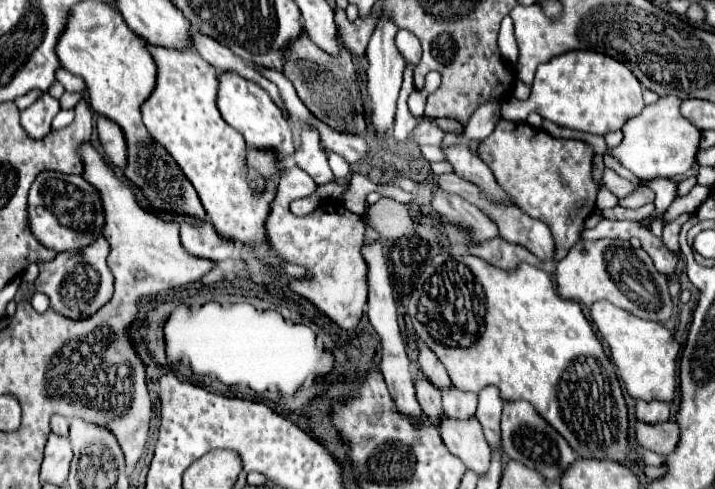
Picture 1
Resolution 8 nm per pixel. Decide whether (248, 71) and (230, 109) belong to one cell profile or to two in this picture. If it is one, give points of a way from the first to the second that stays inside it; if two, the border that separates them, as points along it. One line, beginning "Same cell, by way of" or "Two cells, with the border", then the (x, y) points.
Two cells, with the border (218, 73), (224, 71), (234, 72), (247, 80), (256, 82), (270, 94), (270, 97), (277, 103), (277, 106), (282, 109)

